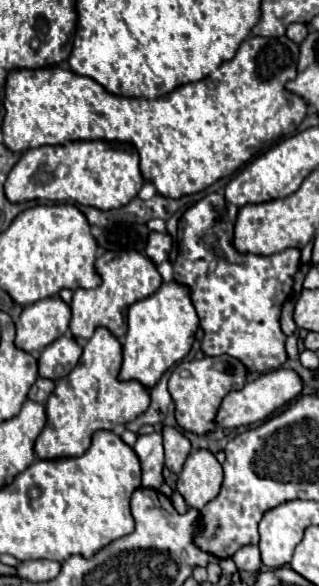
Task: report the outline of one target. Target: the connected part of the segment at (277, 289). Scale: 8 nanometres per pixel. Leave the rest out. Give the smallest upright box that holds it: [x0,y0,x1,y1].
[174,194,300,372]

